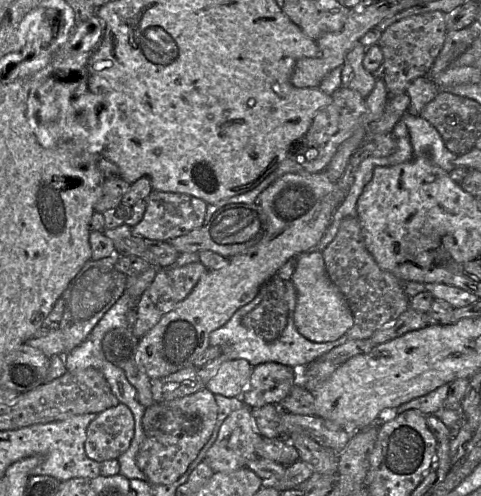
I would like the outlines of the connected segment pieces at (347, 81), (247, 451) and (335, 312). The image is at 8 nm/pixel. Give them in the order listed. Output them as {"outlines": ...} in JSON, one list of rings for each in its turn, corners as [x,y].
{"outlines":[[[[361,42],[347,53],[342,65],[342,86],[359,92],[367,98],[376,84],[376,75],[364,68],[363,59],[366,48]]],[[[244,405],[224,420],[204,460],[214,473],[246,467],[249,461],[257,458],[256,445],[261,438],[254,425],[251,408]]],[[[312,250],[297,256],[291,282],[297,293],[294,324],[306,339],[315,343],[333,342],[352,328],[352,312],[342,292],[329,279],[320,251]]]]}

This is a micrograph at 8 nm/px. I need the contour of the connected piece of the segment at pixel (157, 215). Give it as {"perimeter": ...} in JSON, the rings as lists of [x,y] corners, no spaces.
{"perimeter":[[[152,190],[145,199],[146,209],[142,220],[131,227],[132,233],[144,239],[166,241],[185,235],[205,223],[207,204],[188,194]]]}

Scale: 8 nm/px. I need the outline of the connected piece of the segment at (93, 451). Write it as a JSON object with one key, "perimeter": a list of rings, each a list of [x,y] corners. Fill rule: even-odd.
{"perimeter":[[[123,404],[101,412],[87,428],[86,455],[99,463],[118,459],[131,444],[134,423],[131,410]]]}

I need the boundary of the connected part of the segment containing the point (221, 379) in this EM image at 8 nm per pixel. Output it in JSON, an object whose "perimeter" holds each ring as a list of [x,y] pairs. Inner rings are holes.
{"perimeter":[[[245,359],[226,361],[208,381],[205,388],[214,395],[241,397],[248,385],[252,368],[252,365]]]}

